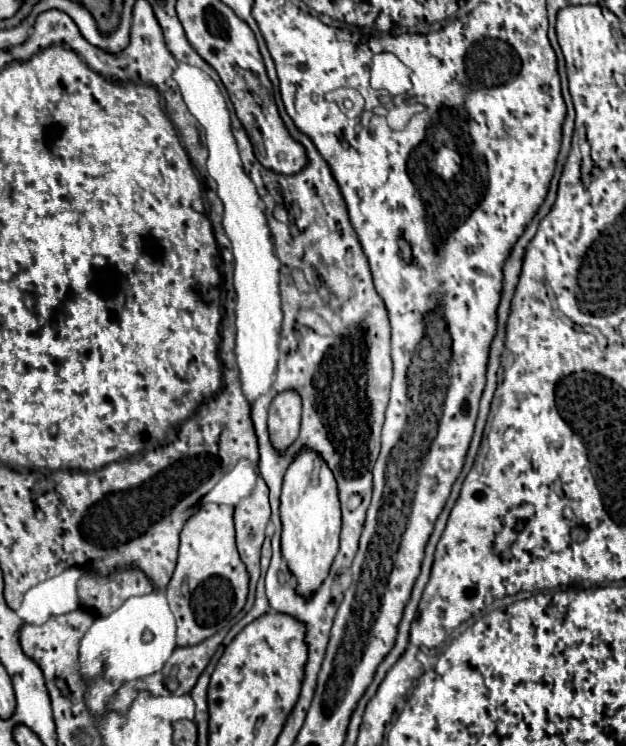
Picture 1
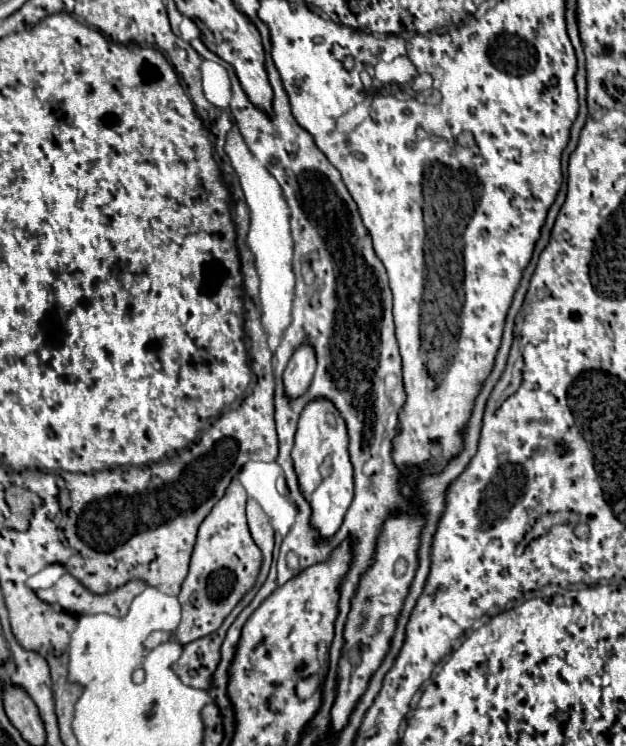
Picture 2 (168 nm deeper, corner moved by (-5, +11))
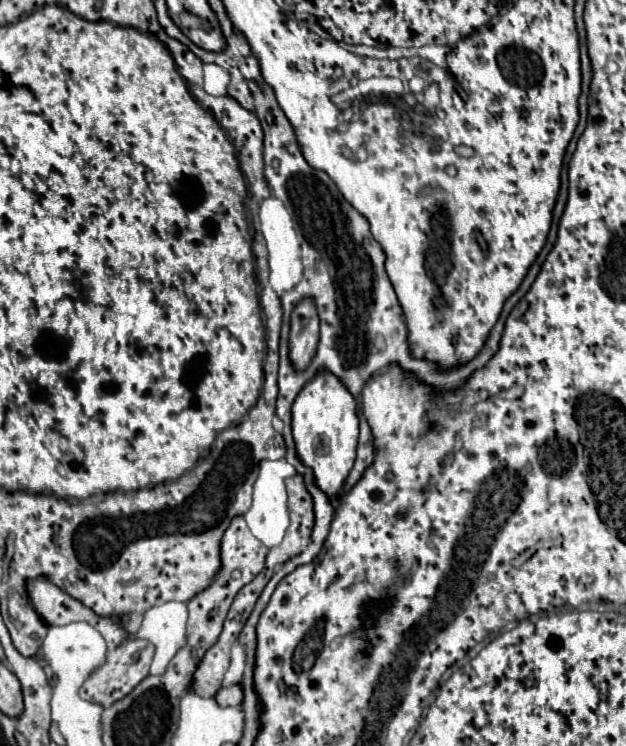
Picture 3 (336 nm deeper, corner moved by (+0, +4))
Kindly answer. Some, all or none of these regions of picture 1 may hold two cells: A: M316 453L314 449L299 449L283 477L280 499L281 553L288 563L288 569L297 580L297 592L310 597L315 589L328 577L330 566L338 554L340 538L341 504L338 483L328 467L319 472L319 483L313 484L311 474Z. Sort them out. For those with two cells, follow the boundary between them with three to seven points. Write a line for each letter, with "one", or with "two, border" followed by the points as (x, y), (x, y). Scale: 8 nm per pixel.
A: one

